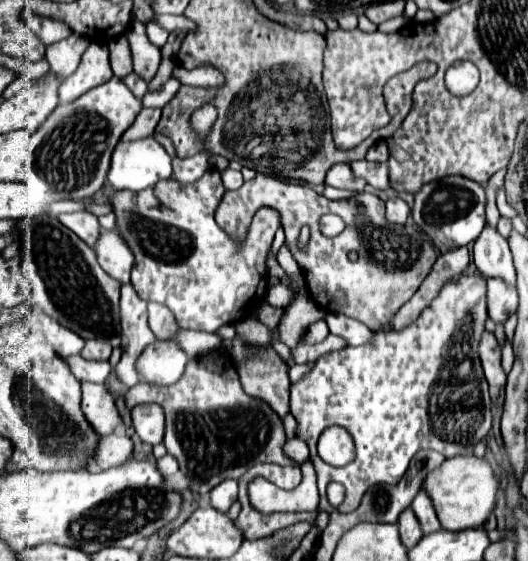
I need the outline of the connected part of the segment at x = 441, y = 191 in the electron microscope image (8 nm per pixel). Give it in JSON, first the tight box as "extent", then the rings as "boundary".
{"extent":[413,175,487,253],"boundary":[[[449,175],[431,183],[425,183],[421,191],[415,193],[415,205],[413,205],[413,219],[415,223],[431,235],[435,247],[445,253],[455,247],[469,245],[471,241],[481,235],[485,227],[485,205],[487,195],[485,187],[473,179],[465,179],[461,175]]]}

